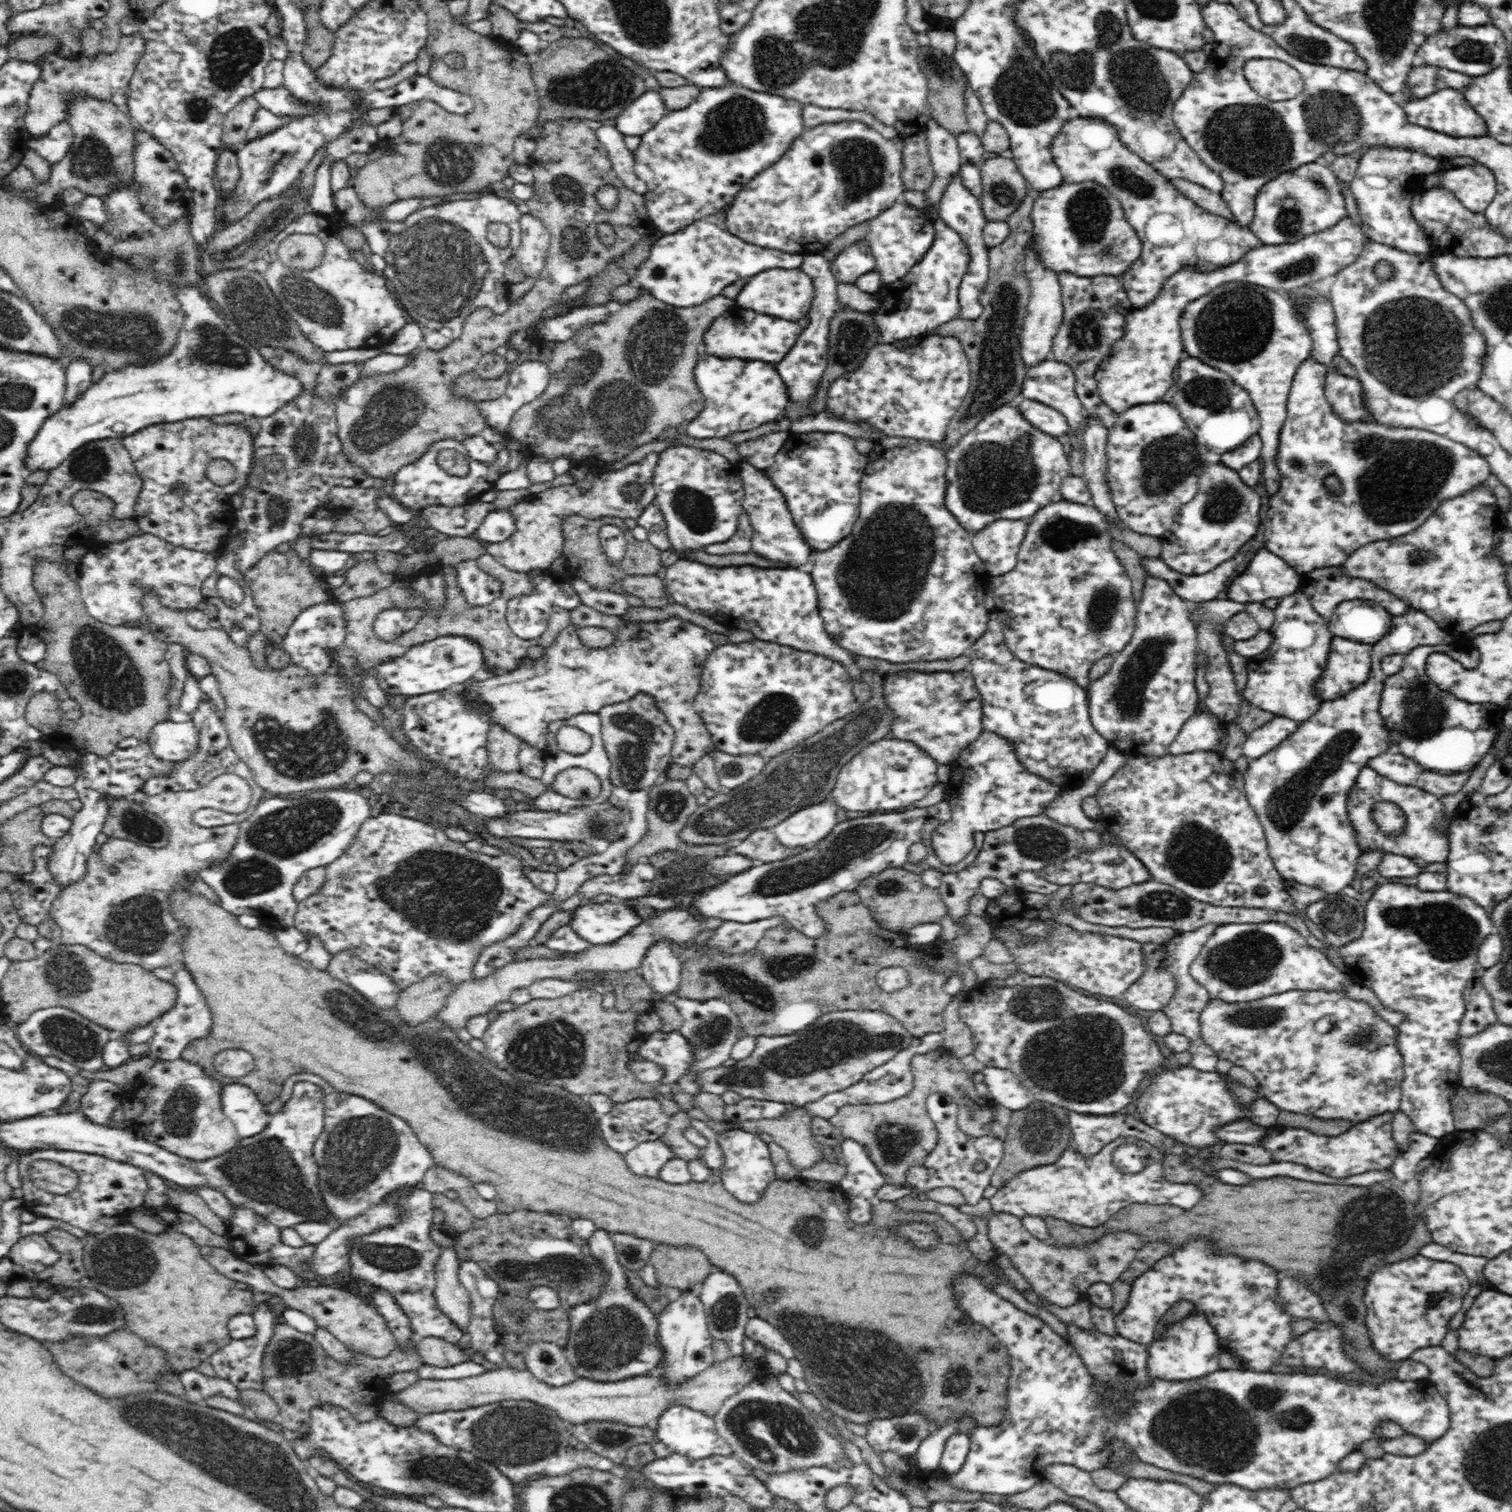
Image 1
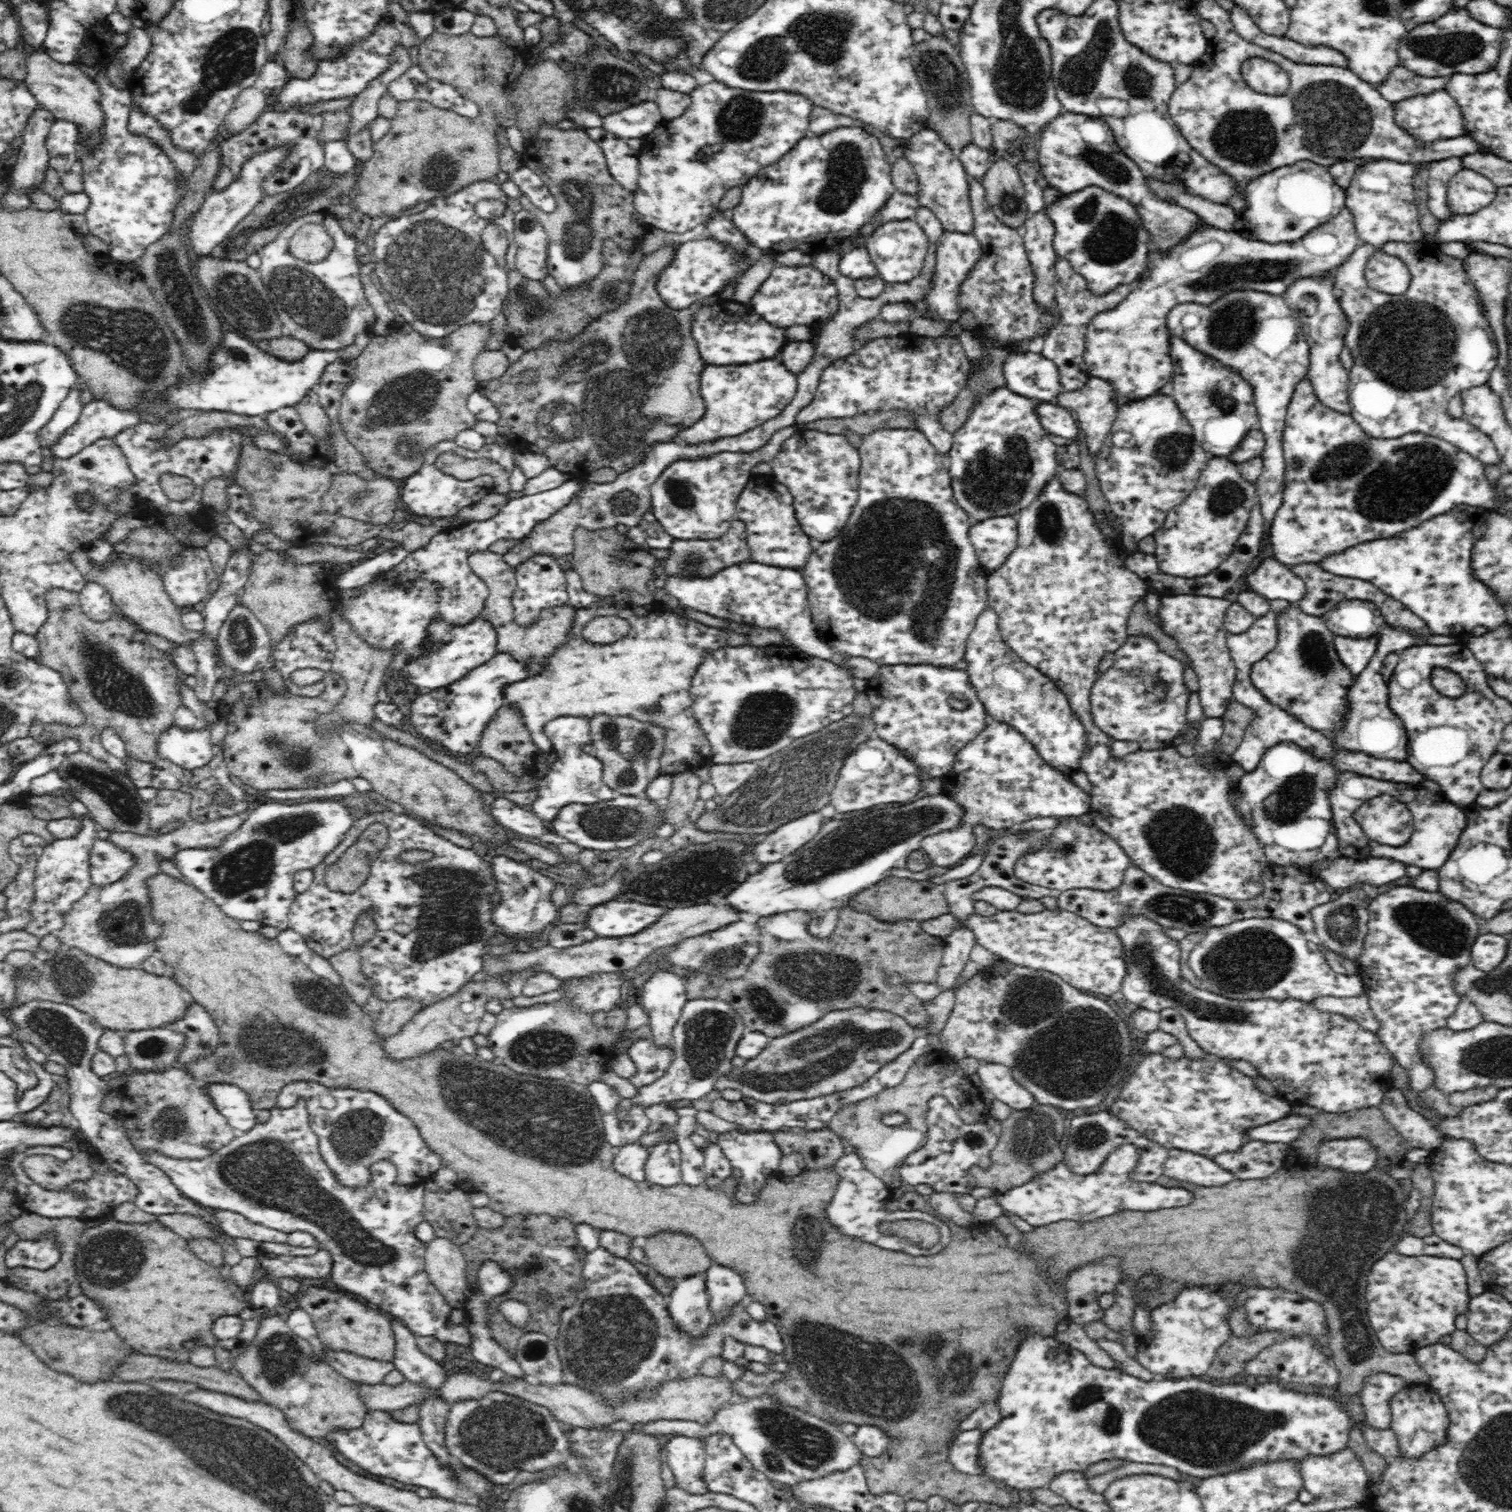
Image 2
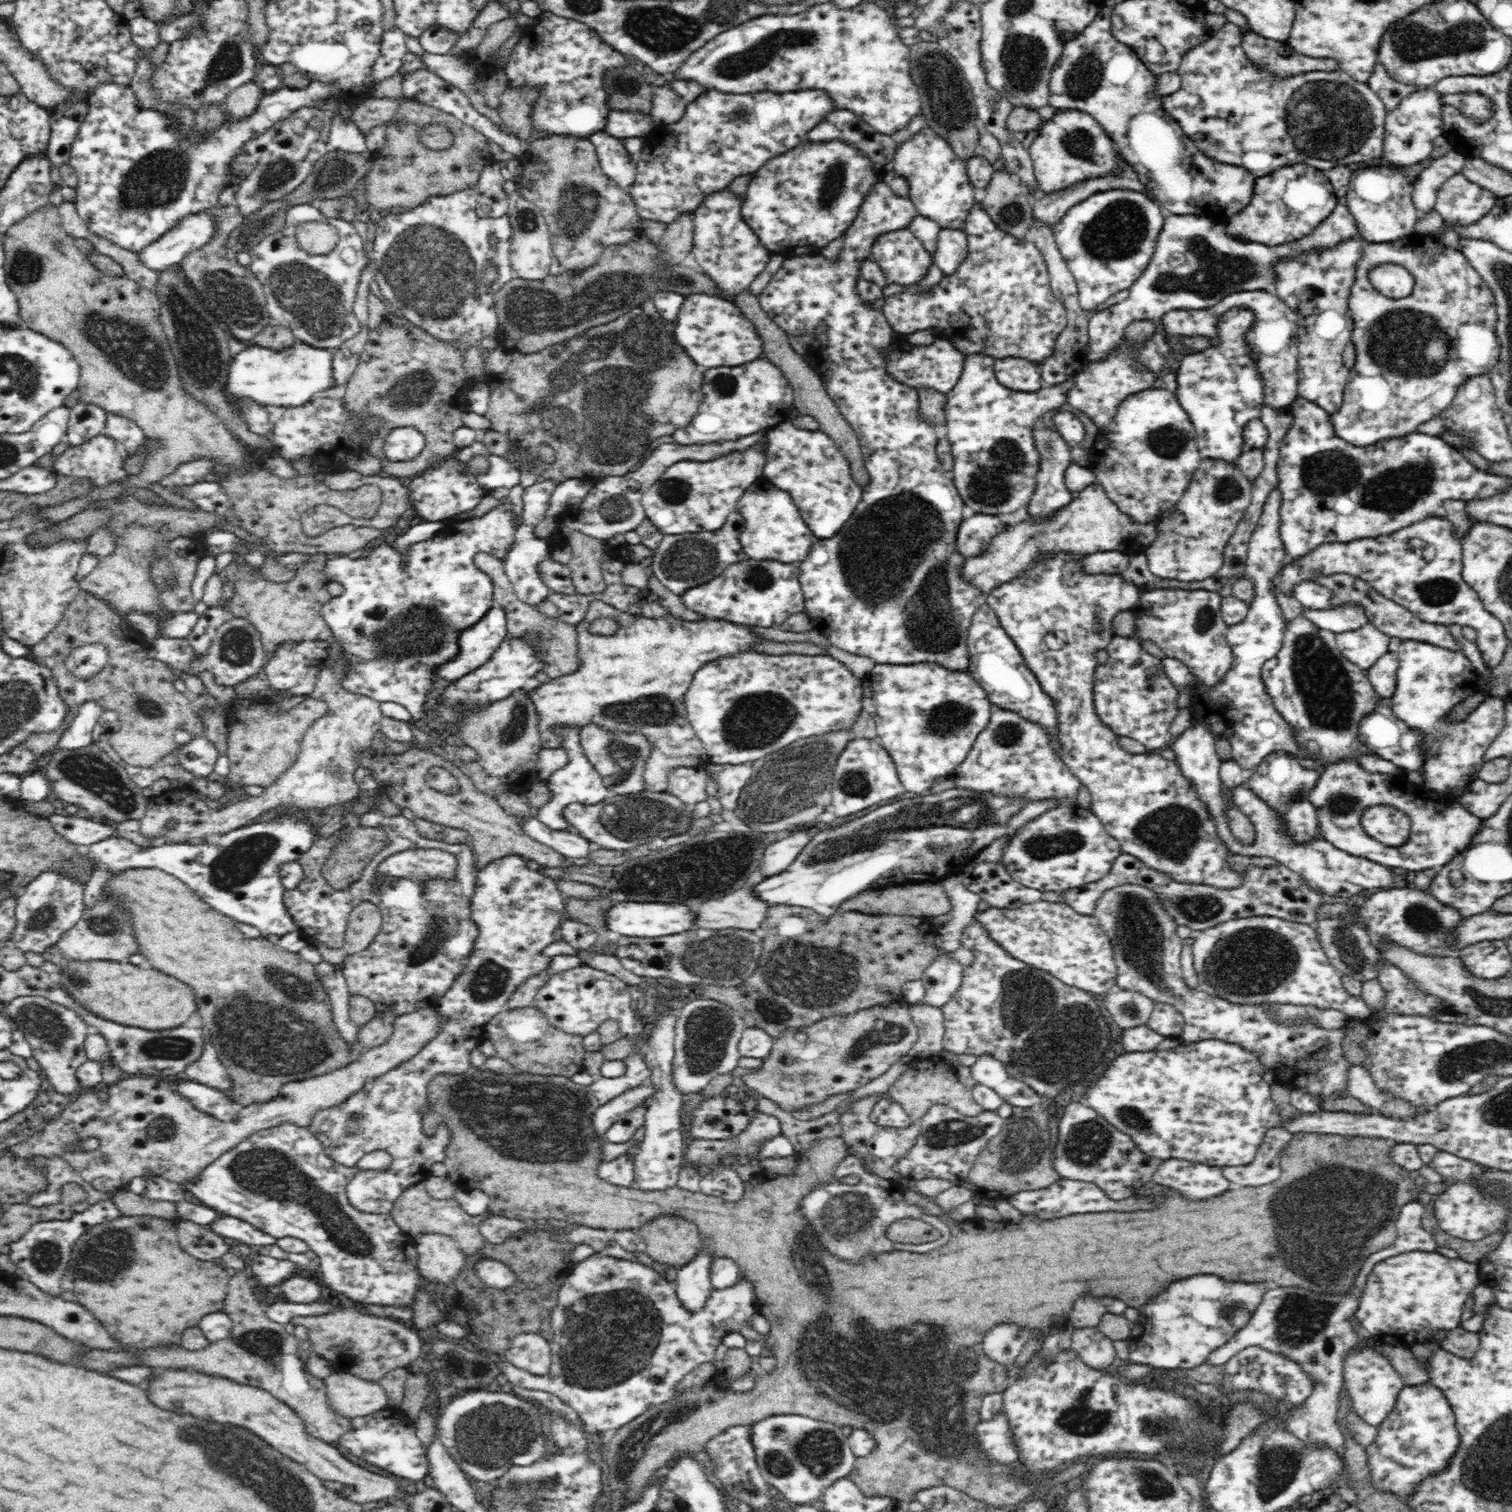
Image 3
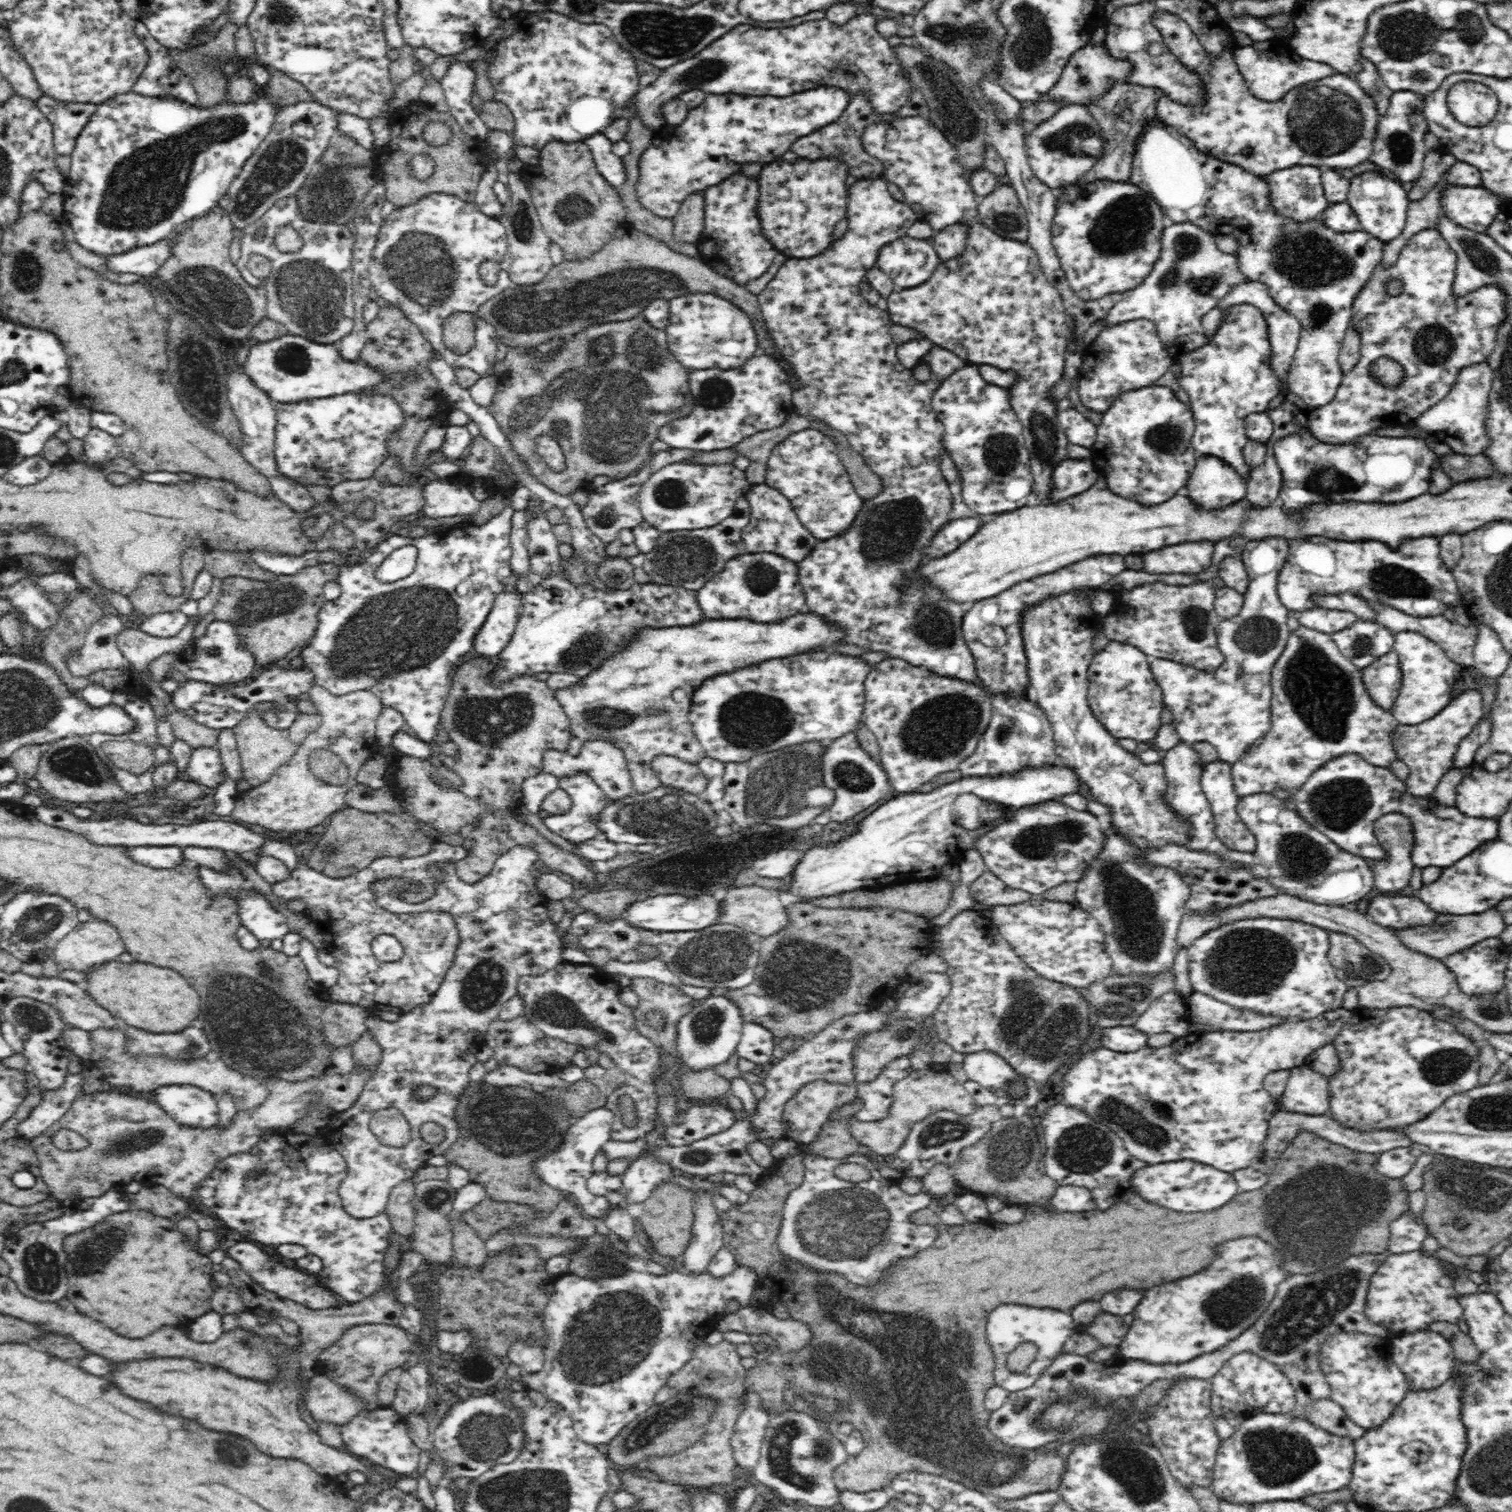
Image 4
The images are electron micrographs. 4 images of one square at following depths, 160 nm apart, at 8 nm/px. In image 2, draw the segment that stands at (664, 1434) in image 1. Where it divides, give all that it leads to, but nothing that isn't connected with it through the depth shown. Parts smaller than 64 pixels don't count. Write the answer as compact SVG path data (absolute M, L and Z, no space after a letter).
M672 1435L664 1440L668 1466L674 1473L674 1484L688 1494L709 1492L703 1481L705 1459L704 1441L686 1436Z

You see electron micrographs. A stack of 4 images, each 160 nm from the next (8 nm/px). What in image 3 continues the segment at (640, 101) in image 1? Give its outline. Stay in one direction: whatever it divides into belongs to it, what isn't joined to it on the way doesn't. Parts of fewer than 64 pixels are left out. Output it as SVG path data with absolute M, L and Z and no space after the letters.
M611 110L604 130L614 138L627 139L644 137L654 127L650 114Z

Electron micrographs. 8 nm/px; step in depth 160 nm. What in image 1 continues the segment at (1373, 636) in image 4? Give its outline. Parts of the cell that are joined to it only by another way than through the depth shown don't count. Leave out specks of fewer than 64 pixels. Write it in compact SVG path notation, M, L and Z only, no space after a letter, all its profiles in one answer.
M1334 637L1327 669L1315 684L1317 695L1324 701L1336 700L1338 696L1366 682L1370 672L1372 650L1372 644Z

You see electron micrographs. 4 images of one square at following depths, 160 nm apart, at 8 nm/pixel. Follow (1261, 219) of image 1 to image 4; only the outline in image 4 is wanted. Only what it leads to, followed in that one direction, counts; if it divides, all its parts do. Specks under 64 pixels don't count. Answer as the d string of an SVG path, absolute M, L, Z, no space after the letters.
M1302 166L1286 168L1280 172L1274 172L1272 176L1266 175L1266 182L1270 185L1270 196L1273 209L1278 214L1283 214L1288 218L1293 218L1296 222L1306 222L1319 218L1322 212L1330 206L1328 199L1324 197L1322 172L1320 167Z

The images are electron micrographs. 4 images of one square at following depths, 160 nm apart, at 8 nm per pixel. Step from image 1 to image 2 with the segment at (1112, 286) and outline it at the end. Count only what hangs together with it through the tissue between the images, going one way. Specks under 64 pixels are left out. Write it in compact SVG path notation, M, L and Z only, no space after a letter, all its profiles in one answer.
M1056 254L1054 262L1054 295L1055 305L1059 311L1059 321L1052 331L1046 334L1041 355L1057 365L1063 390L1072 391L1082 388L1091 376L1084 362L1084 350L1086 348L1086 330L1090 320L1098 315L1098 312L1110 310L1118 306L1134 290L1134 283L1118 285L1112 292L1105 295L1094 295L1088 289L1086 279L1079 275L1070 263Z

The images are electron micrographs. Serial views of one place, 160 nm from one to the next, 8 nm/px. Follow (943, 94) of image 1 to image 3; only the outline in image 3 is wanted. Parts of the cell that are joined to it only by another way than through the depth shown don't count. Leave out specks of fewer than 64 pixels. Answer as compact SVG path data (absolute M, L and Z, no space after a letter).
M920 41L910 45L910 77L918 87L921 110L925 115L927 126L933 128L945 138L954 149L958 158L964 162L979 154L979 133L976 105L970 85L962 76L962 71L953 56L947 51L946 45L937 42Z

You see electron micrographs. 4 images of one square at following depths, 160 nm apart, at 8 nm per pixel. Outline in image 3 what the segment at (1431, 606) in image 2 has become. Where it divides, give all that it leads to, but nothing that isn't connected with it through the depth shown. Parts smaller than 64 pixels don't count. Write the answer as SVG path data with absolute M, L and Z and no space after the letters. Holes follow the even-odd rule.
M1430 517L1390 536L1378 536L1378 540L1364 538L1352 540L1348 544L1324 542L1304 556L1287 559L1278 586L1285 596L1293 597L1294 586L1302 581L1317 582L1317 578L1322 575L1347 574L1358 577L1424 622L1475 628L1478 637L1474 644L1481 653L1484 666L1490 670L1502 662L1510 643L1502 623L1484 609L1476 591L1468 587L1462 578L1461 570L1461 540L1454 537L1452 523L1445 517ZM1410 538L1420 538L1422 542L1428 543L1428 557L1410 549Z

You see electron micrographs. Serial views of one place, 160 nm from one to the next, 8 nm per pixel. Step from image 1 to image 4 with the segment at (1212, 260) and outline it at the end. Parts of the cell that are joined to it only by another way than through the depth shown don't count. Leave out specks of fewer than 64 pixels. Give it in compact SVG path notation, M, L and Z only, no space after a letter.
M1063 104L1062 108L1025 136L1025 149L1029 165L1034 174L1054 191L1065 185L1078 182L1079 178L1091 169L1091 166L1104 156L1102 127L1089 114L1088 108L1080 104Z

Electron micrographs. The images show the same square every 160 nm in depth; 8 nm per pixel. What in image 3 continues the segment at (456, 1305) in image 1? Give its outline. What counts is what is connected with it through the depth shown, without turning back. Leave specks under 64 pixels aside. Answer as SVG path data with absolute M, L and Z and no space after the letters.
M422 1232L414 1240L418 1270L424 1279L443 1286L452 1282L464 1268L467 1256L452 1237L438 1232Z

